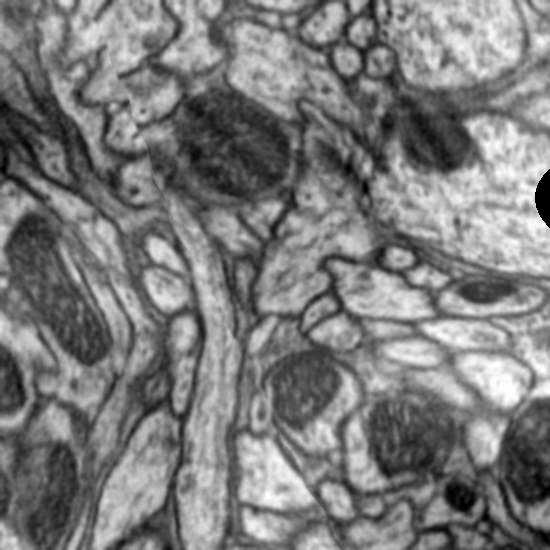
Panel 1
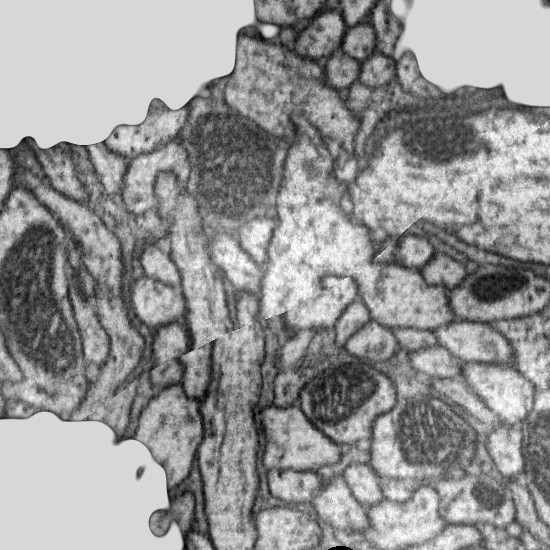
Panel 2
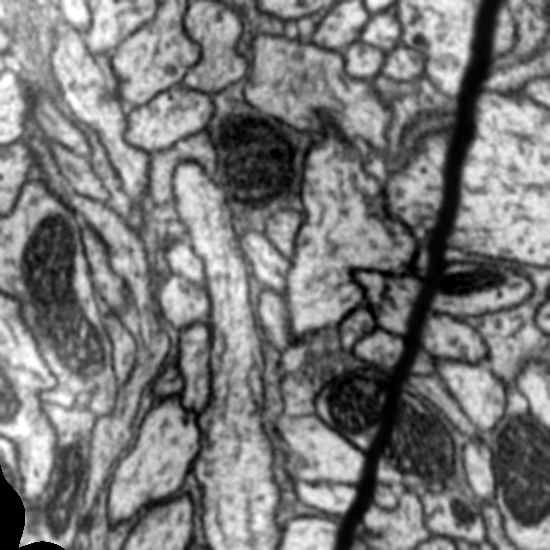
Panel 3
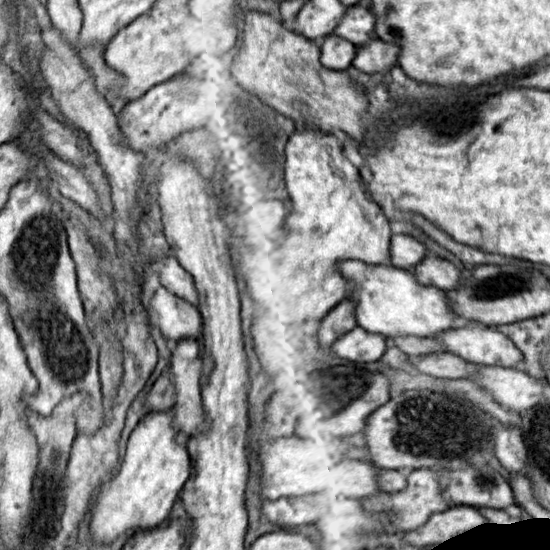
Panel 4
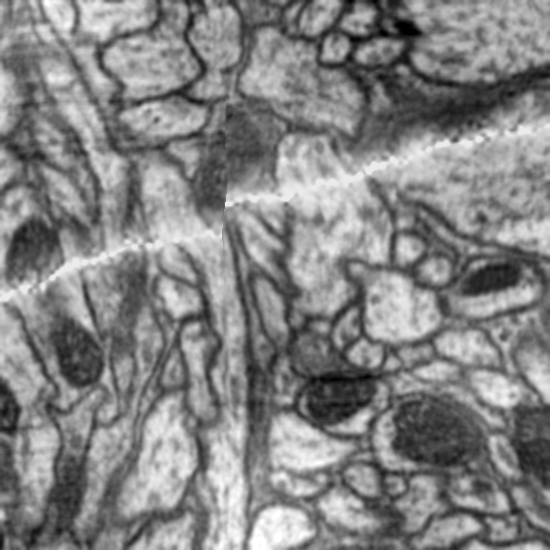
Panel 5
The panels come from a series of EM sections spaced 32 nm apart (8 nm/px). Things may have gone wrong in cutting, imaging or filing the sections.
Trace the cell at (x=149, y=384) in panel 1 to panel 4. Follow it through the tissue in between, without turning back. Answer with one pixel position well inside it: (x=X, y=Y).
(x=163, y=396)

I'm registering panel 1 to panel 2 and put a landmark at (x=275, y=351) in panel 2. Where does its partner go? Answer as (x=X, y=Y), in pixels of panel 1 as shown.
(x=245, y=334)

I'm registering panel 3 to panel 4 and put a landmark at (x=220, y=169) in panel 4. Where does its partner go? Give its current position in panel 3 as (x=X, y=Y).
(x=224, y=163)

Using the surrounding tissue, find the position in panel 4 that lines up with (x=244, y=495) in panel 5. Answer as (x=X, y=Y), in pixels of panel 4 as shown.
(x=241, y=526)

